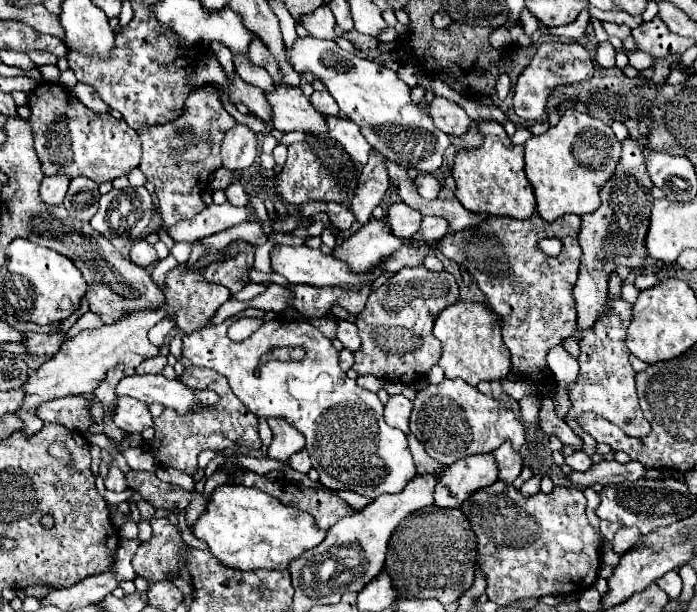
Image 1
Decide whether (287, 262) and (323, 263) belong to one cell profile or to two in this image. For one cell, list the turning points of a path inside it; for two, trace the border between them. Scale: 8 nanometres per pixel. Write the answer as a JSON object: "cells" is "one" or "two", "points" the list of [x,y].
{"cells":"one","points":[[321,270]]}

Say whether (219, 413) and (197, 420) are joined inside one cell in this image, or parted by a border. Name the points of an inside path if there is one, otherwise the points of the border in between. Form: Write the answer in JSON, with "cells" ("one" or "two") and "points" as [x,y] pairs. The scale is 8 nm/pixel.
{"cells":"one","points":[[208,420]]}

